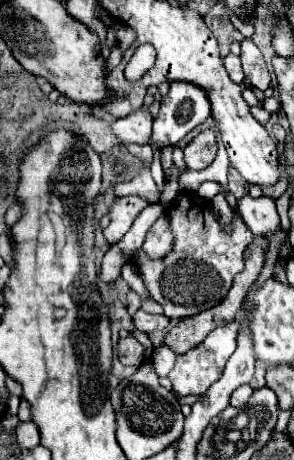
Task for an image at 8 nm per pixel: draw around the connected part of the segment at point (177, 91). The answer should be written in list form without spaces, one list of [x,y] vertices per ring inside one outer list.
[[[172,81],[170,91],[160,101],[160,113],[154,119],[156,147],[176,145],[196,125],[210,117],[210,99],[204,89],[184,81]]]

